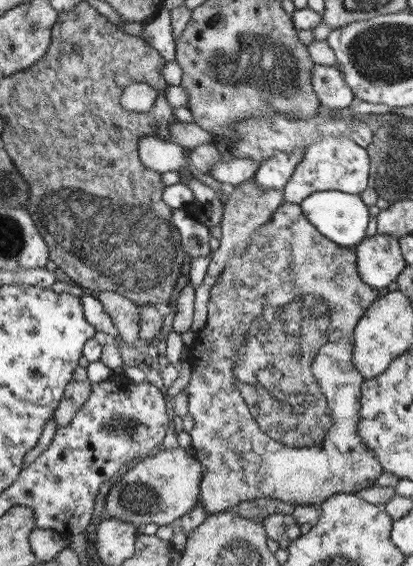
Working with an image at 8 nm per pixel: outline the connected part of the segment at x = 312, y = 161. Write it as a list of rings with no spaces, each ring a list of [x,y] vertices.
[[[324,135],[316,143],[312,143],[292,177],[284,187],[284,203],[300,205],[304,199],[312,197],[312,193],[322,191],[344,191],[348,195],[360,195],[368,189],[370,175],[370,159],[364,147],[358,147],[350,137],[344,135]]]

